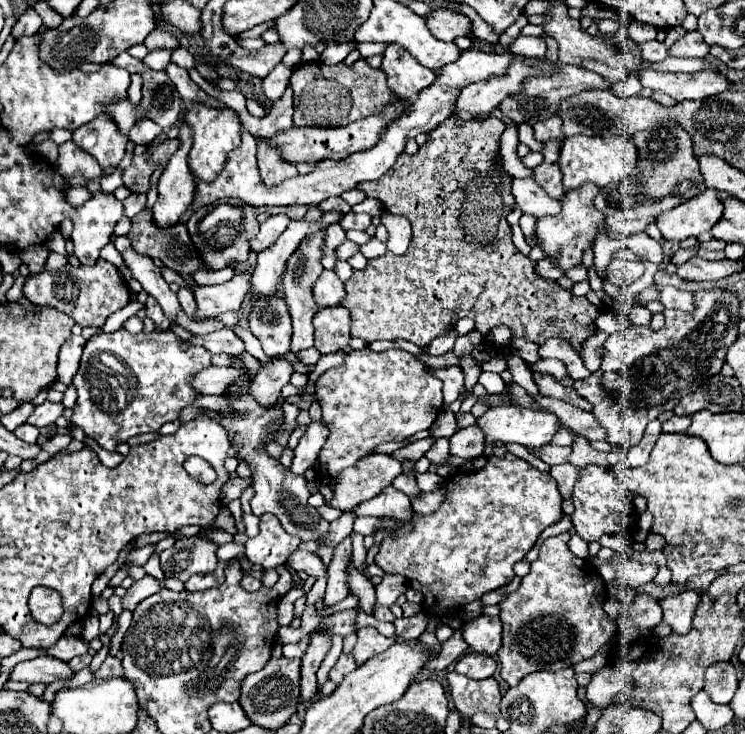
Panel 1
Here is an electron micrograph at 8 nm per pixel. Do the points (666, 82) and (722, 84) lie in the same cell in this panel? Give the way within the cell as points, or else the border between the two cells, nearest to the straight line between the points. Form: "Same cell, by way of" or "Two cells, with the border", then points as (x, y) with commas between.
Same cell, by way of (694, 87)

